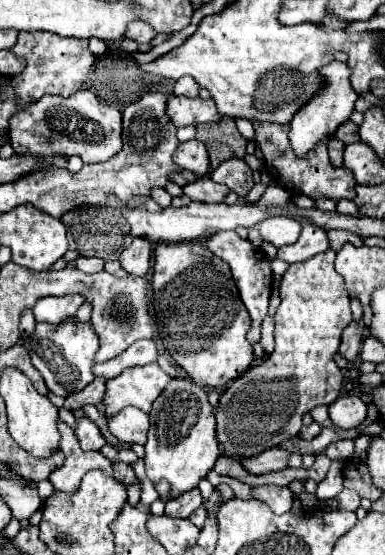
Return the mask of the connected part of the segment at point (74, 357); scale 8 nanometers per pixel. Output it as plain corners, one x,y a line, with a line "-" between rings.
65,320
61,324
37,324
35,334
27,340
19,340
19,344
29,348
33,366
41,372
47,388
57,396
69,396
83,390
95,376
95,354
99,350
99,340
91,324
81,324
77,320

